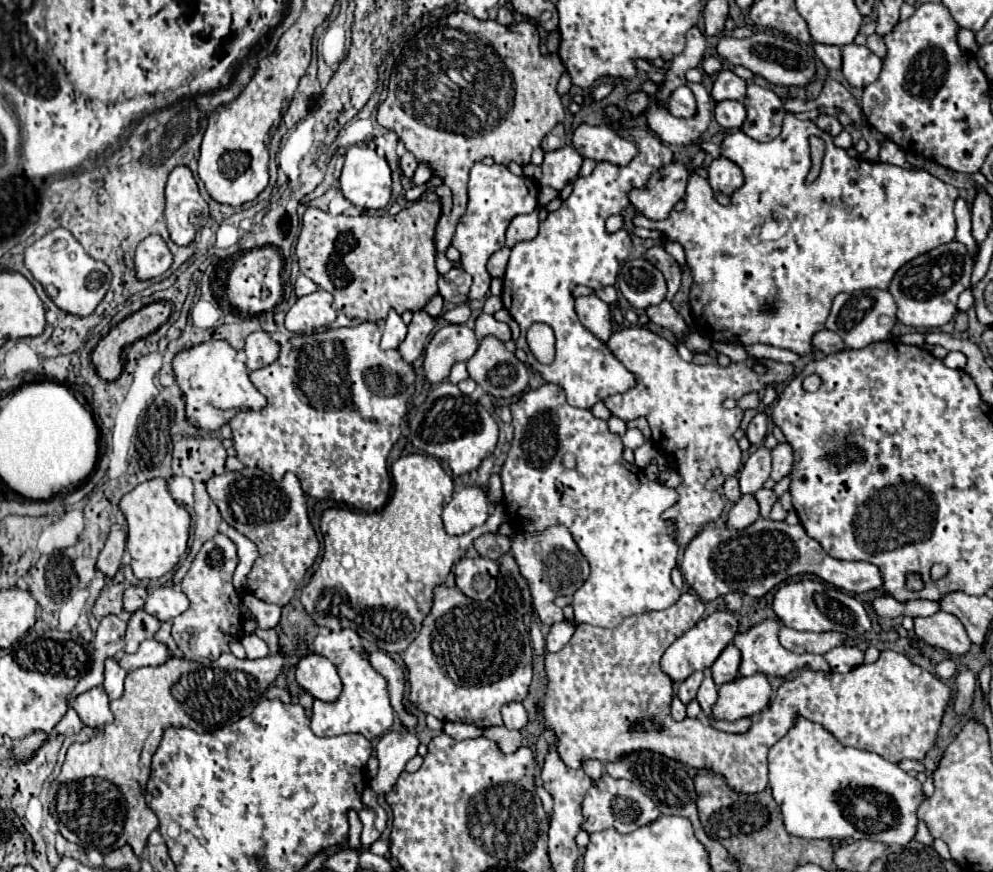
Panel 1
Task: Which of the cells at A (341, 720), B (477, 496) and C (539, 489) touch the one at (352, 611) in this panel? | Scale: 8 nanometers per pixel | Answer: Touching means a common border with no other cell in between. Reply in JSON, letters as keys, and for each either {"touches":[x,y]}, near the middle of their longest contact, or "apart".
{"A":{"touches":[351,629]},"B":{"touches":[464,533]},"C":{"touches":[506,511]}}

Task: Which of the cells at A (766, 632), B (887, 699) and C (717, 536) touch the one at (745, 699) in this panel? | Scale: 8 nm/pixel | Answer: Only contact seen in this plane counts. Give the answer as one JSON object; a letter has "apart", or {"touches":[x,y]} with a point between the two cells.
{"A":{"touches":[753,674]},"B":{"touches":[761,710]},"C":"apart"}

